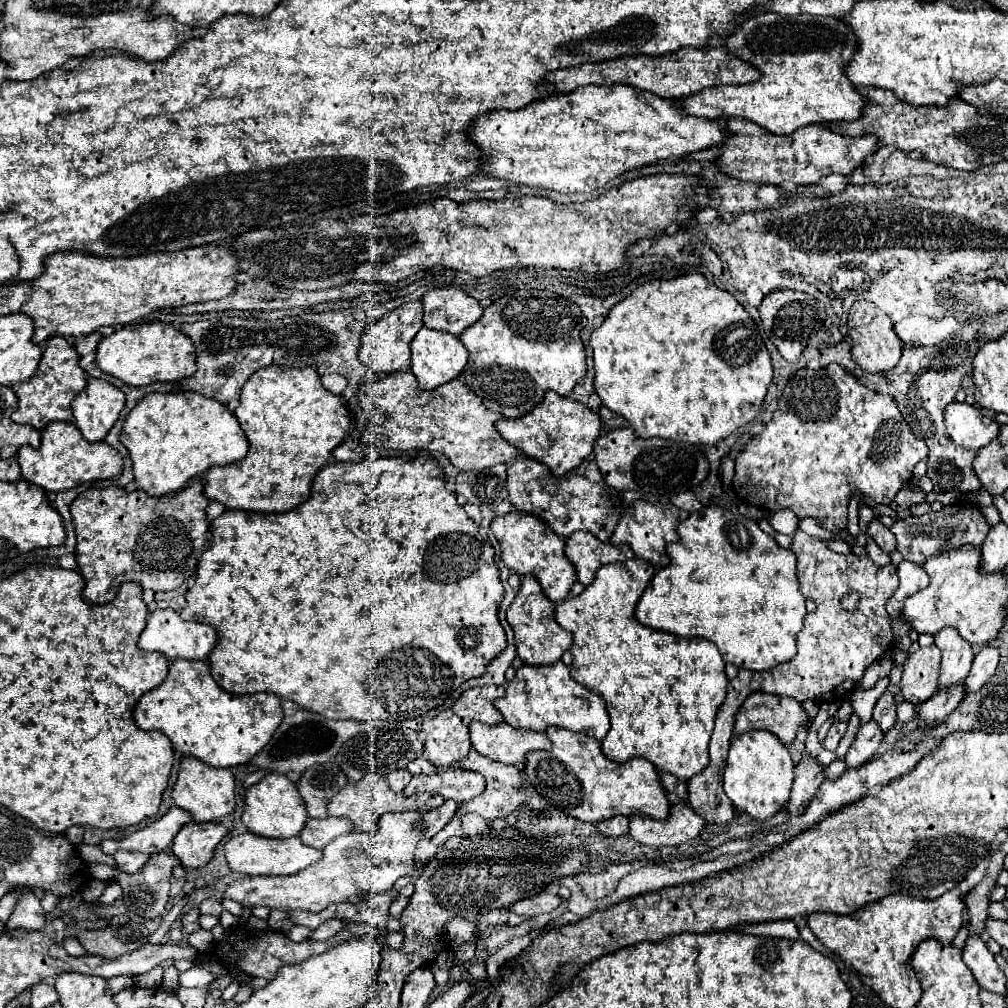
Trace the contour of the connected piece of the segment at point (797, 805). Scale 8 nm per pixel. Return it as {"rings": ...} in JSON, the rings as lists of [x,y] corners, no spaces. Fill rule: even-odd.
{"rings":[[[803,753],[799,765],[795,767],[795,783],[791,791],[791,803],[787,807],[790,816],[801,813],[805,805],[813,799],[819,785],[825,781],[823,769],[825,767],[819,765],[815,757],[811,757],[809,753]]]}

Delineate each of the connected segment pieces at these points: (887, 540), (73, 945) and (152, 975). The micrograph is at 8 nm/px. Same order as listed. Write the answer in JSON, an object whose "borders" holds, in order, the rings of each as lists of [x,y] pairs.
{"borders":[[[[873,519],[873,521],[867,525],[867,533],[869,533],[869,537],[871,537],[885,553],[893,553],[893,551],[895,551],[893,533],[891,533],[879,519]]],[[[76,938],[66,939],[63,942],[63,947],[70,955],[73,955],[75,957],[81,957],[83,955],[87,955],[87,952]]],[[[157,966],[149,971],[149,973],[145,973],[145,975],[135,975],[135,985],[137,987],[161,987],[163,973],[163,968]]]]}

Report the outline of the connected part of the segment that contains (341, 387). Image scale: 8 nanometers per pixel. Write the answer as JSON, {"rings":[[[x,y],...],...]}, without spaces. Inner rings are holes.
{"rings":[[[327,373],[320,377],[323,386],[336,395],[342,394],[348,386],[348,379],[338,373]]]}

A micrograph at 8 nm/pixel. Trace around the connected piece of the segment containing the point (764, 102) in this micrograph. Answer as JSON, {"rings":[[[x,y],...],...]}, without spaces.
{"rings":[[[761,13],[753,19],[743,21],[731,35],[725,39],[725,47],[731,55],[741,61],[751,63],[757,71],[761,71],[761,79],[749,85],[715,85],[711,89],[703,89],[691,97],[675,99],[673,105],[681,107],[687,115],[705,117],[725,121],[729,117],[747,119],[763,129],[769,129],[773,135],[789,135],[791,131],[813,125],[813,123],[831,123],[831,121],[853,121],[861,115],[865,99],[853,91],[851,81],[845,77],[843,69],[853,57],[857,43],[853,31],[835,17],[817,17],[817,15],[777,15],[777,13]]]}

